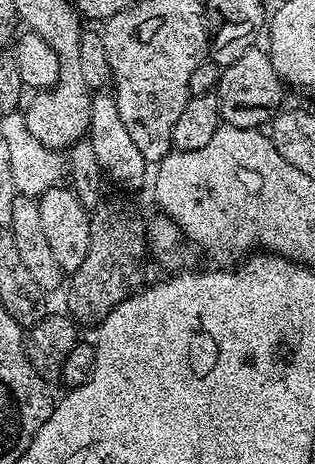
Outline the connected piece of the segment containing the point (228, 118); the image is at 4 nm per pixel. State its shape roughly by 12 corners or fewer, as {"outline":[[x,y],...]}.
{"outline":[[256,45],[222,69],[224,125],[272,123],[287,90]]}

